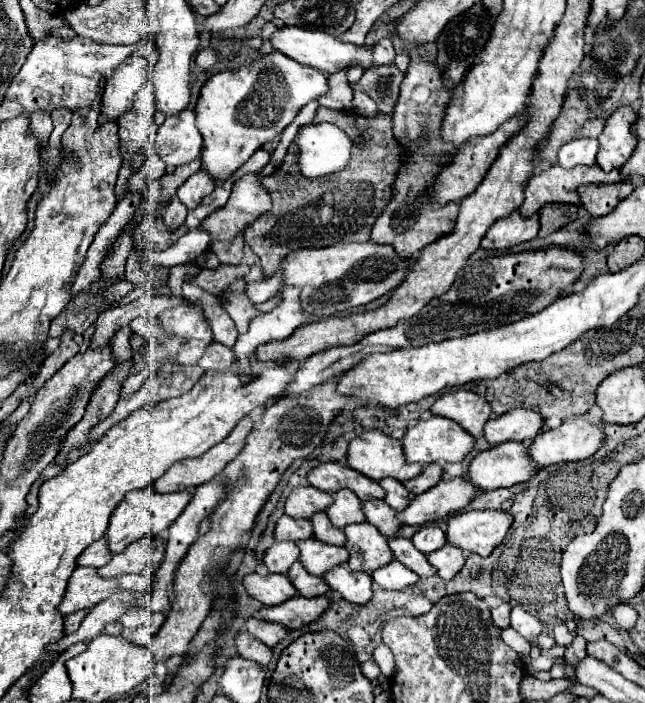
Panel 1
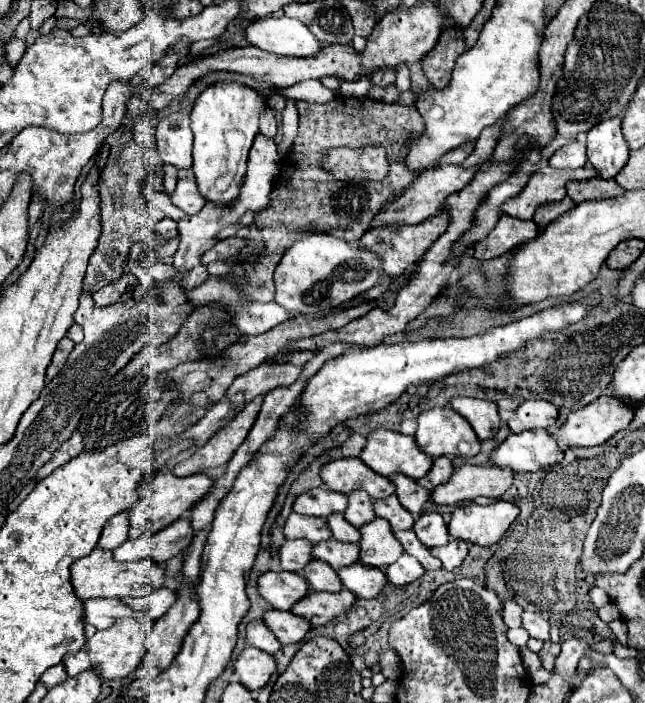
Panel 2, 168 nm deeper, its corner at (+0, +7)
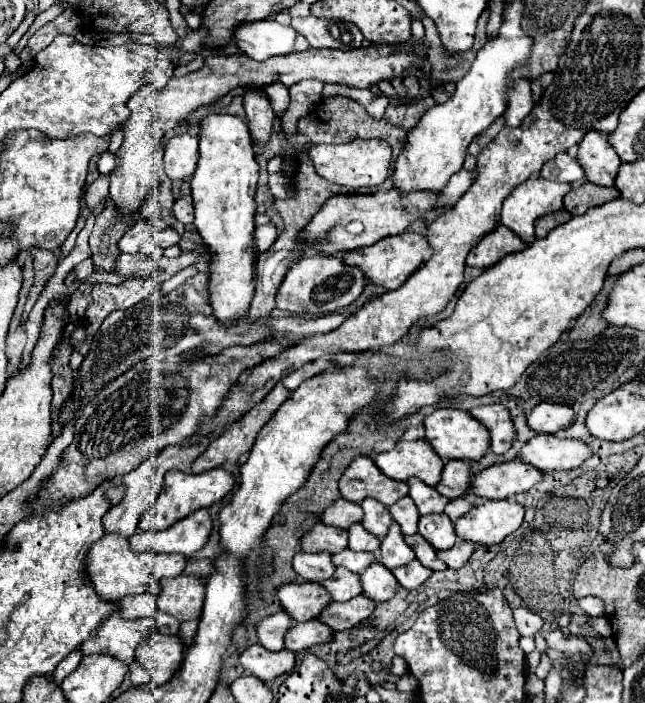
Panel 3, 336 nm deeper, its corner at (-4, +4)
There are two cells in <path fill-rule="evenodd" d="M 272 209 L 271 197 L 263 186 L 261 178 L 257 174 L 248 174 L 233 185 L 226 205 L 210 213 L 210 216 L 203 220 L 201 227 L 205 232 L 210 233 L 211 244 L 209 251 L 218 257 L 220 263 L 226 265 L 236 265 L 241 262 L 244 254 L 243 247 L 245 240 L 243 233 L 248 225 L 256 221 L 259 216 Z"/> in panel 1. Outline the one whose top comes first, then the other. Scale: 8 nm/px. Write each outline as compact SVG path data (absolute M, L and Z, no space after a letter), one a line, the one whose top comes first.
M248 174L233 185L226 205L210 213L210 216L203 220L201 227L205 232L210 233L211 241L230 240L238 234L243 234L245 228L256 221L259 216L272 209L271 197L263 186L261 178L257 174Z
M238 234L230 240L211 241L209 251L212 251L213 254L218 257L220 263L226 265L236 265L242 261L241 259L244 256L244 245L245 240L243 235Z

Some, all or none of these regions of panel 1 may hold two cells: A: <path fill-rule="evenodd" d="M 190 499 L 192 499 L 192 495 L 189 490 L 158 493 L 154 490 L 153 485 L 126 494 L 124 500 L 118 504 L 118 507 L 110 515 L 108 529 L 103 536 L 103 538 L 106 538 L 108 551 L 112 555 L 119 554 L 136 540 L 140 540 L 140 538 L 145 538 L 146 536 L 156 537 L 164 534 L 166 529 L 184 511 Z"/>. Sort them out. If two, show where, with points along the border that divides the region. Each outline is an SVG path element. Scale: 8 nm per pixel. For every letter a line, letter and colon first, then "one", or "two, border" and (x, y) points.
A: one

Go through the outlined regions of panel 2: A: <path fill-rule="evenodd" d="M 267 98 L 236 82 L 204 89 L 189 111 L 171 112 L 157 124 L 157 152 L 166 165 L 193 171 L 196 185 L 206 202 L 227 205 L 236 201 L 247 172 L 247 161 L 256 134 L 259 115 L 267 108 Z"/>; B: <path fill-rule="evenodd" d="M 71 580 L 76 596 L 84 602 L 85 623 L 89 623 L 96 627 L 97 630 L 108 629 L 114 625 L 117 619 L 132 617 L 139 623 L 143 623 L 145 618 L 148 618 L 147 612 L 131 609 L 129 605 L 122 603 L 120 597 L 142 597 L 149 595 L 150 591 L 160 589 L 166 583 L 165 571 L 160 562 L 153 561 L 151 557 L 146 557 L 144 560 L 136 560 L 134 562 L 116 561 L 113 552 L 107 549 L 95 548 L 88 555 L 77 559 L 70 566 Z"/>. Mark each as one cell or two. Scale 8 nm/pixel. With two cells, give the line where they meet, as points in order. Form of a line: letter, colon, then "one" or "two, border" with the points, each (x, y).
A: two, border (188, 111), (189, 127), (192, 133), (191, 167)
B: two, border (120, 599), (116, 597), (94, 597), (84, 602)

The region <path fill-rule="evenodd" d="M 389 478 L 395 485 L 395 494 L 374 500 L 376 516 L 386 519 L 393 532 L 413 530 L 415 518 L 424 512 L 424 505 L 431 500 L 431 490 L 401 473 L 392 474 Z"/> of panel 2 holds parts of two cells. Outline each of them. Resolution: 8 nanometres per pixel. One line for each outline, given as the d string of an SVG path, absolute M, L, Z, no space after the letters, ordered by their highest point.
M401 473L389 476L395 485L395 495L401 505L415 518L424 512L424 505L431 500L431 490L418 485L417 480Z
M395 494L384 499L374 500L374 511L377 517L388 521L393 532L413 530L415 517L401 505Z

